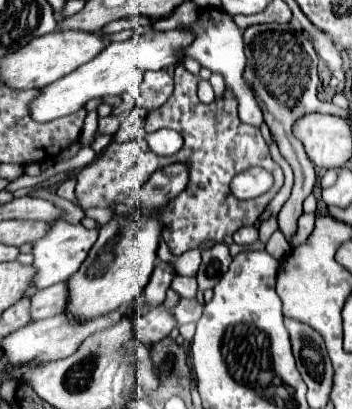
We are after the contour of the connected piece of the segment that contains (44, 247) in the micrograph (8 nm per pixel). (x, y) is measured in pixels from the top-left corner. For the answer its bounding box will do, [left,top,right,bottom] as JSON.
[32,221,98,289]

